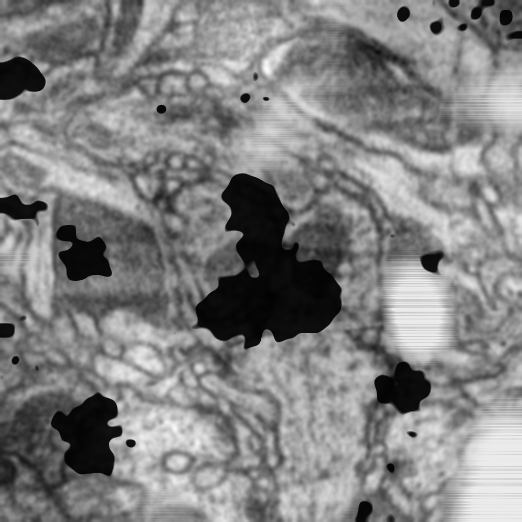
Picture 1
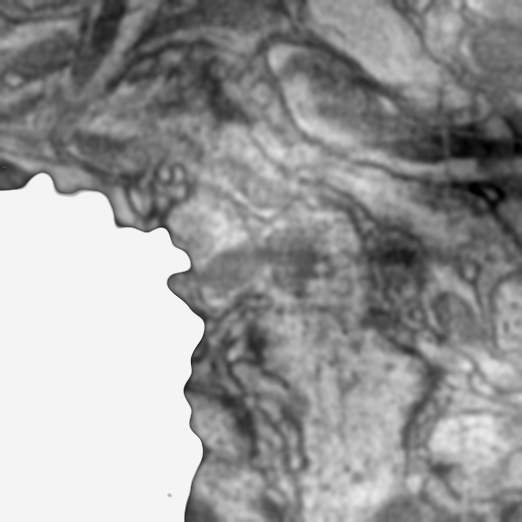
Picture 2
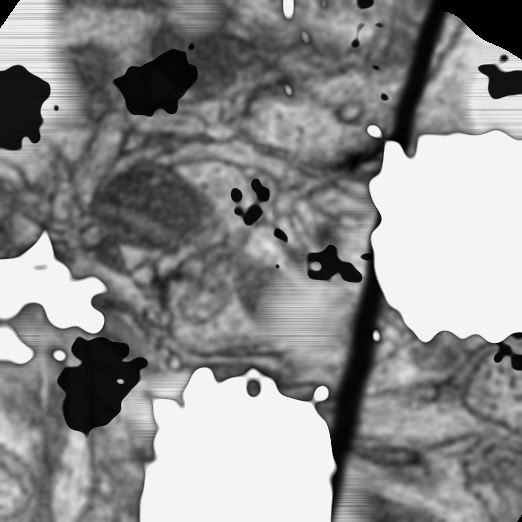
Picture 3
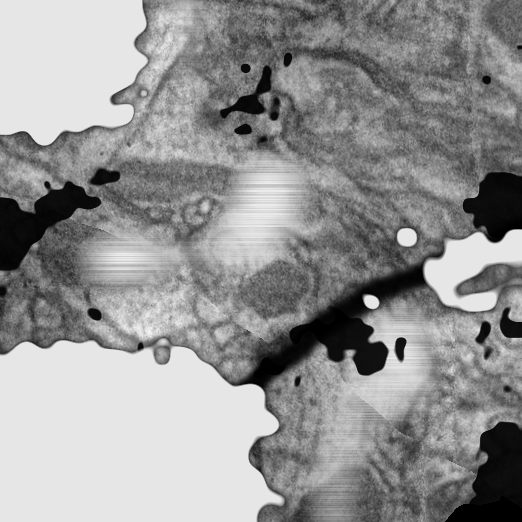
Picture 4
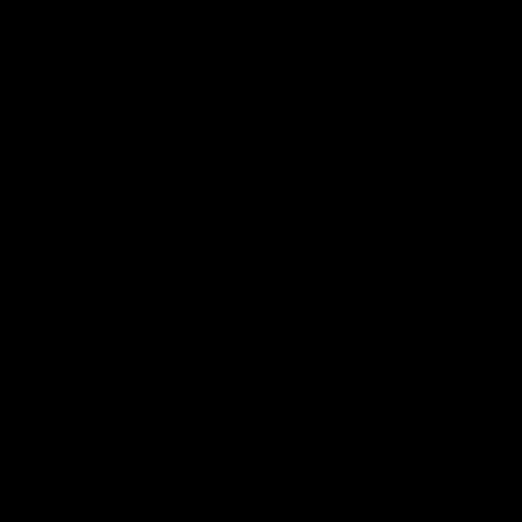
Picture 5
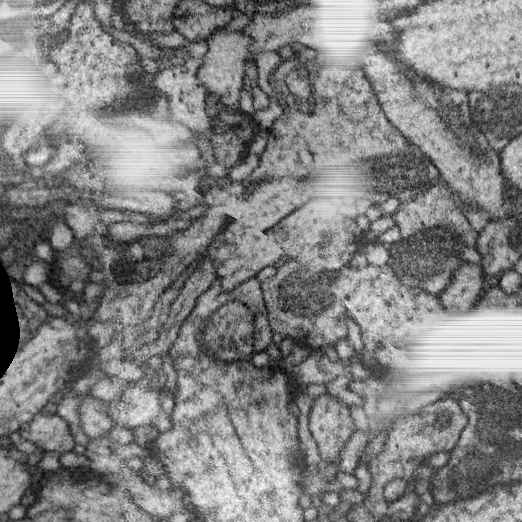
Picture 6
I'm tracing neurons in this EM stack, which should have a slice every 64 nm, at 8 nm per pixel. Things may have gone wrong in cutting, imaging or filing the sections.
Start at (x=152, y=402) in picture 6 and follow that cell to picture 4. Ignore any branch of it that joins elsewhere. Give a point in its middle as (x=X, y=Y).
(x=453, y=326)

